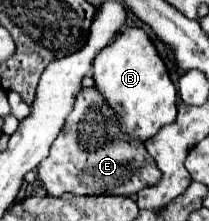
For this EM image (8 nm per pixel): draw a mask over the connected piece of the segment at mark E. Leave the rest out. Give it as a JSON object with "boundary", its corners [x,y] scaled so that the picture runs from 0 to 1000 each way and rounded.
{"boundary":[[[455,389],[388,407],[388,434],[368,434],[368,471],[349,507],[321,525],[292,606],[244,661],[244,697],[177,751],[177,814],[225,860],[225,878],[292,887],[301,869],[349,869],[349,878],[416,878],[416,887],[445,878],[617,887],[617,878],[656,878],[684,851],[742,842],[770,814],[770,769],[751,760],[742,715],[694,679],[694,652],[675,652],[675,633],[646,633],[608,597],[579,597],[569,525],[483,434],[493,425]]]}

